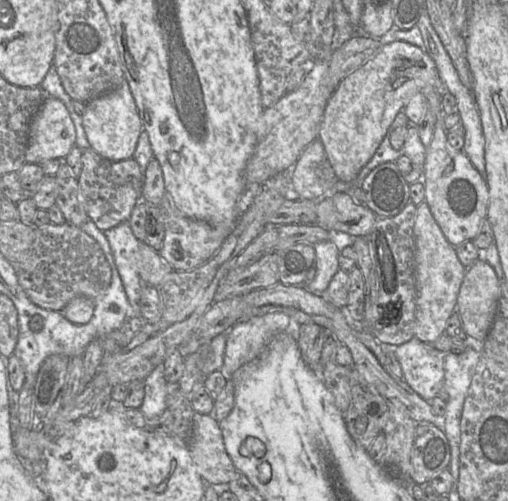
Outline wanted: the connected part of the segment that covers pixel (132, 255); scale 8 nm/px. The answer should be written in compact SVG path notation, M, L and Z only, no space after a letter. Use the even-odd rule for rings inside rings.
M129 221L103 231L111 248L116 267L122 280L131 311L127 312L127 319L131 316L141 316L140 296L144 286L139 275L138 240L132 232Z

